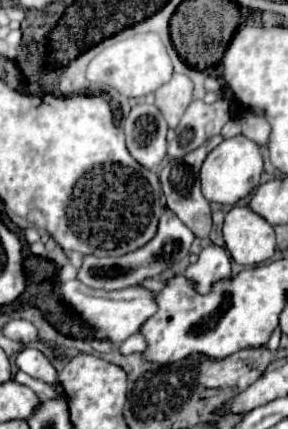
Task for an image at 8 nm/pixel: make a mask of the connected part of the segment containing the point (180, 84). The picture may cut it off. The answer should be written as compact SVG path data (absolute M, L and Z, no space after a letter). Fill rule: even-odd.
M172 75L172 79L162 85L156 95L156 107L162 111L168 127L176 127L186 111L186 107L192 103L194 85L186 75Z

